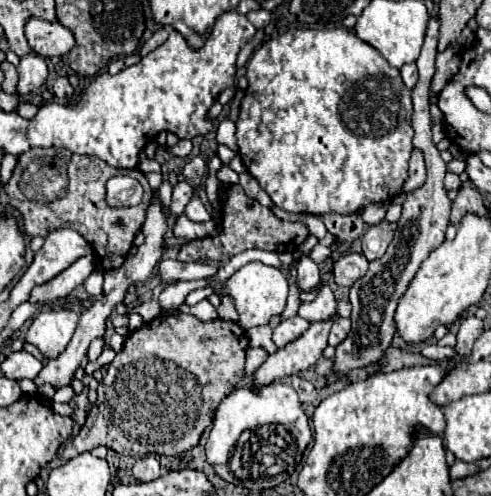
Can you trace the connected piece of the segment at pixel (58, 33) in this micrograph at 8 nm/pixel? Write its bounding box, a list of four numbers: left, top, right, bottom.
[25,18,75,58]

